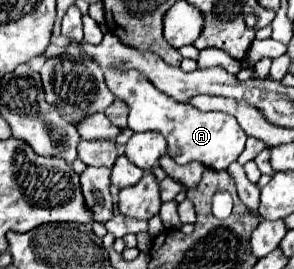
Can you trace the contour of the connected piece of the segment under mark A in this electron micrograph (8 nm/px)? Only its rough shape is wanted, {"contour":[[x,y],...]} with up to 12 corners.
{"contour":[[107,69],[133,131],[159,131],[179,165],[223,171],[245,149],[235,119],[177,103],[137,71]]}

